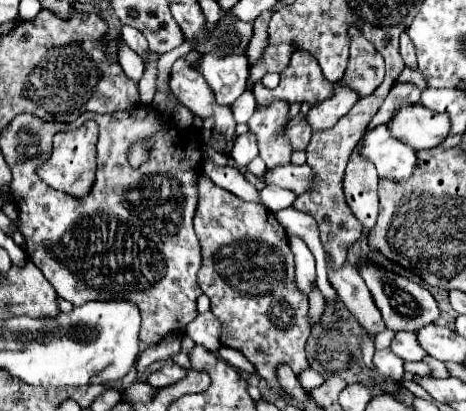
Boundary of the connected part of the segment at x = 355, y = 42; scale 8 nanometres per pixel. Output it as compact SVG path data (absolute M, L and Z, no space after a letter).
M355 25L349 27L347 35L351 39L351 57L341 83L351 87L359 97L367 97L381 85L385 77L383 57Z

